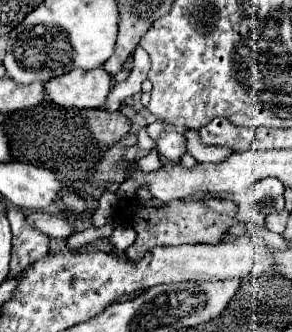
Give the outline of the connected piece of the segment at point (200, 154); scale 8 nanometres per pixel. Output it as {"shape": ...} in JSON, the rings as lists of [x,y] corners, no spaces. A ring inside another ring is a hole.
{"shape":[[[188,129],[184,131],[186,139],[188,139],[188,153],[196,159],[196,161],[210,161],[210,163],[216,163],[216,161],[224,161],[228,159],[234,151],[228,149],[228,147],[214,147],[214,145],[202,145],[198,141],[198,133],[194,129]]]}

